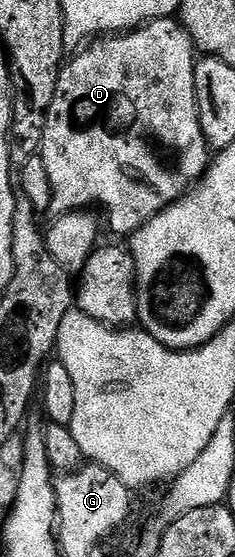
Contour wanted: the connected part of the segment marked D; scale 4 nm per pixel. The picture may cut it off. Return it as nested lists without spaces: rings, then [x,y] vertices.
[[[159,17],[142,25],[140,29],[105,35],[92,43],[86,44],[85,49],[73,62],[61,70],[61,78],[57,80],[57,94],[47,115],[47,123],[43,131],[43,143],[39,155],[43,159],[43,167],[47,167],[47,175],[53,184],[54,214],[71,213],[84,210],[86,207],[102,205],[109,216],[109,225],[117,233],[132,235],[138,233],[152,217],[159,215],[168,205],[173,205],[180,197],[184,197],[190,189],[194,188],[204,178],[211,164],[211,146],[209,138],[205,136],[205,128],[201,126],[201,108],[197,105],[197,61],[193,36],[186,31],[180,20],[173,17]]]

